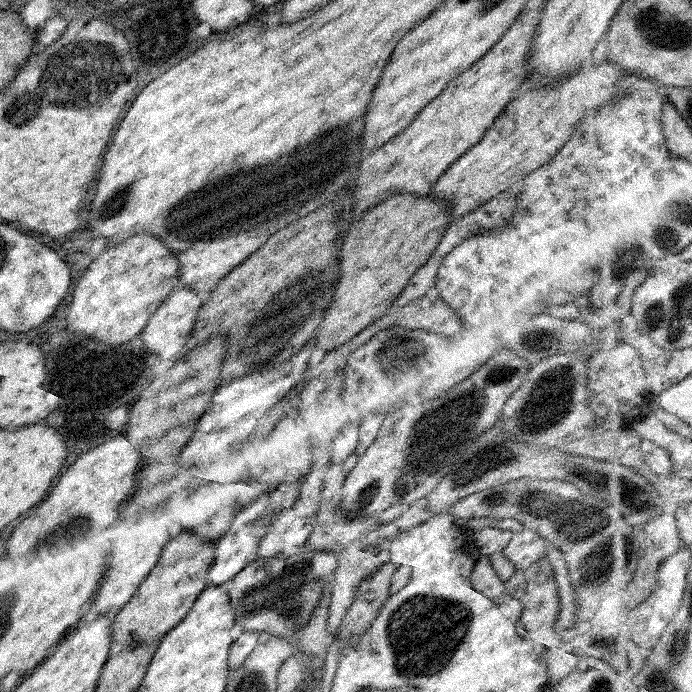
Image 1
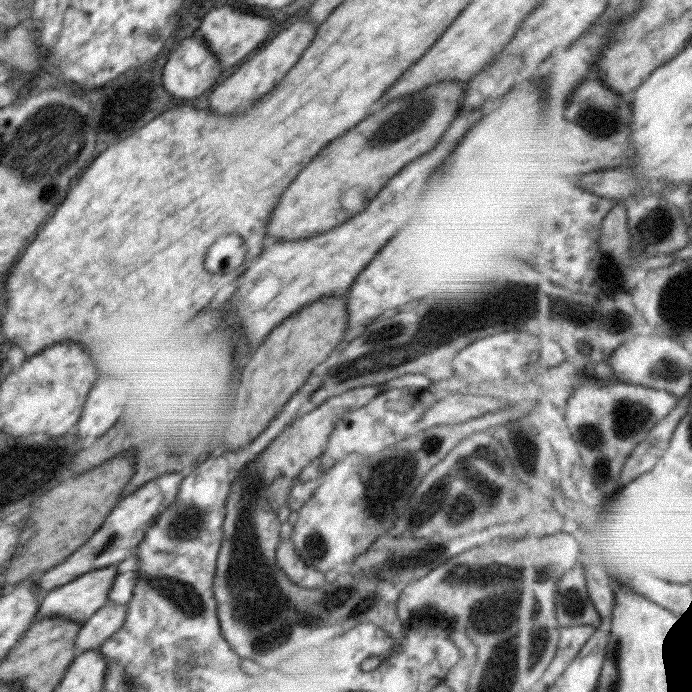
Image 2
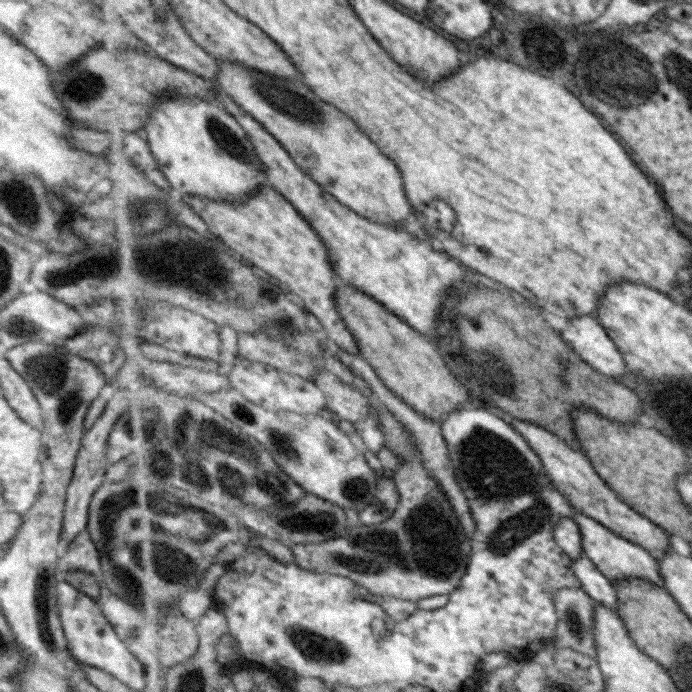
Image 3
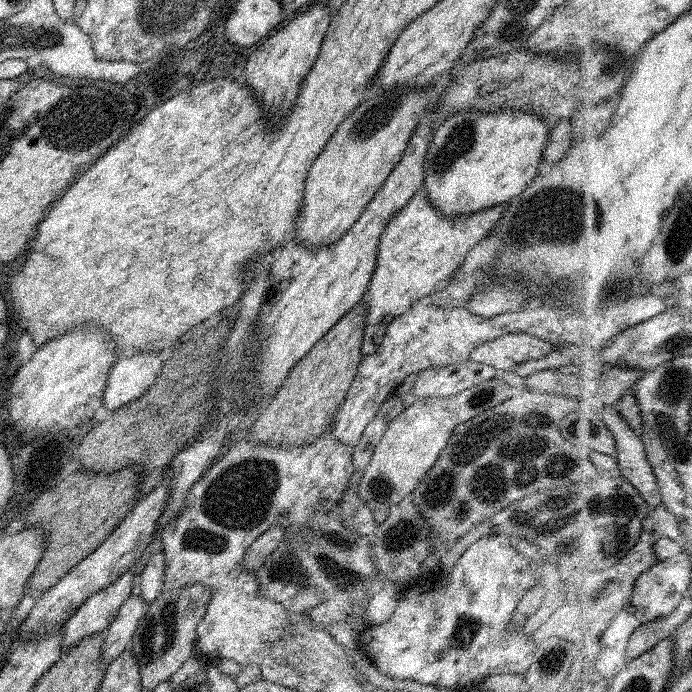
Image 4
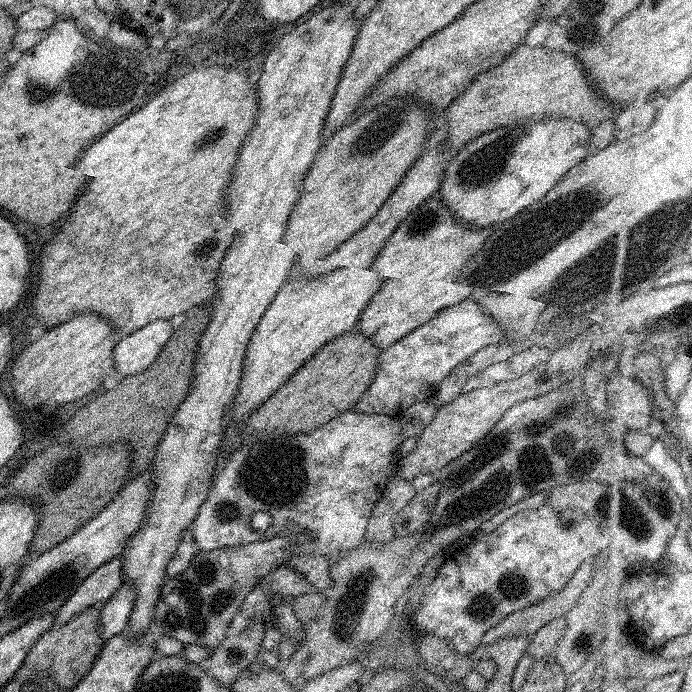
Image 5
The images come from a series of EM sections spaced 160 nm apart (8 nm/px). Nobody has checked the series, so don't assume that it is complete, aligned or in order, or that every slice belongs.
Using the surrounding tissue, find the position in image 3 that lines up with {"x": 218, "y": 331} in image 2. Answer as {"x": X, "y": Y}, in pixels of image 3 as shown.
{"x": 449, "y": 288}

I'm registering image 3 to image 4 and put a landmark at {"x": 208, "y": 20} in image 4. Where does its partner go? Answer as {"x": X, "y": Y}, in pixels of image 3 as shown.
{"x": 498, "y": 4}

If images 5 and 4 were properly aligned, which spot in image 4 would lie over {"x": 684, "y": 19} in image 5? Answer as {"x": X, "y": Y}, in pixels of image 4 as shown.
{"x": 627, "y": 3}

